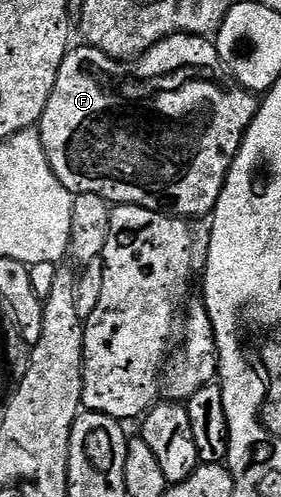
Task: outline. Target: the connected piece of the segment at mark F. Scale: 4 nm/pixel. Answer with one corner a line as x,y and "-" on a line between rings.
174,33
172,37
166,37
161,39
158,43
153,46
152,49
148,49
146,53
140,53
138,57
134,58
130,62
131,65
126,69
124,62
122,60
111,57
107,53
101,52
99,49
94,49
92,45
86,43
80,44
80,49
75,49
76,47
68,48
65,59
61,63
61,67
57,71
57,83
53,83
53,95
49,95
49,99
45,103
45,111
41,115
39,124
37,126
39,131
39,138
41,143
45,147
45,155
49,159
51,164
51,170
57,175
57,179
63,186
68,189
72,195
77,193
92,193
93,195
101,195
107,201
111,202
112,206
117,205
136,205
142,209
148,209
149,211
157,211
158,213
166,213
168,217
173,217
176,219
192,219
191,217
203,217
206,218
208,215
214,213
215,204
217,199
221,195
221,191
225,187
225,179
229,175
231,170
231,165
235,161
235,156
239,154
239,148
243,142
243,137
247,133
247,128
253,123
253,119
257,115
261,101
258,96
254,93
250,93
245,87
241,87
237,82
231,78
231,74
226,65
224,65
221,55
217,51
214,40
208,39
206,36
200,35
198,33

